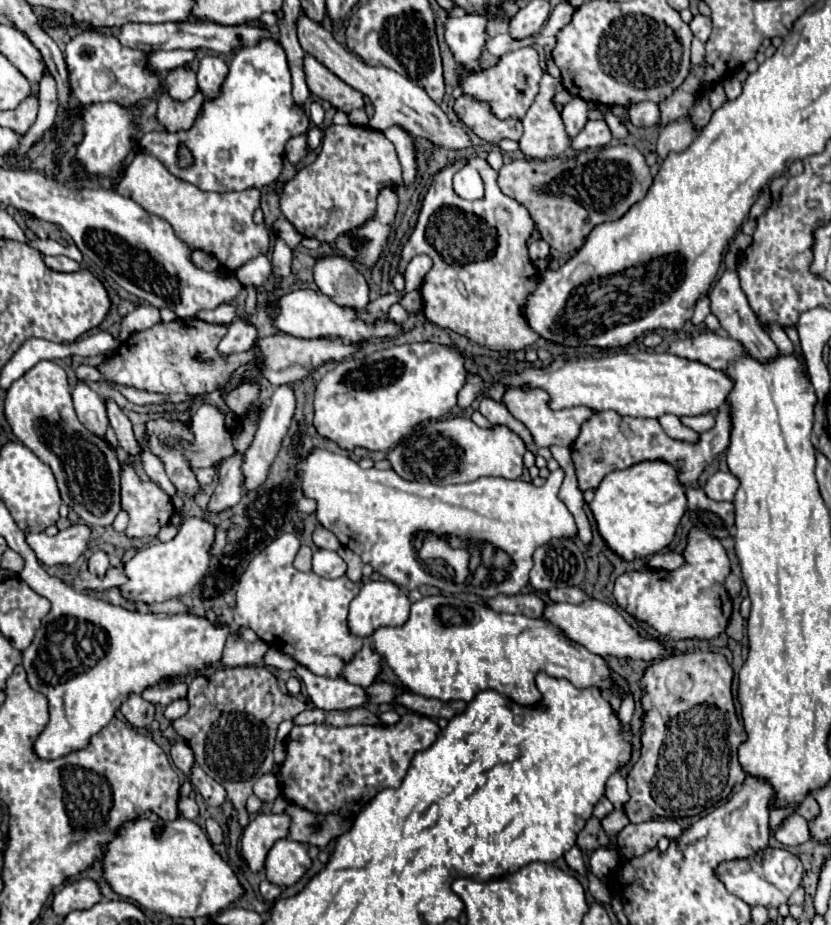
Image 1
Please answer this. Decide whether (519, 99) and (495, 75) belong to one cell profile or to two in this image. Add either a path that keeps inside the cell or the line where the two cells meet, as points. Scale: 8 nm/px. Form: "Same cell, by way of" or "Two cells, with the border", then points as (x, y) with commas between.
Same cell, by way of (517, 101), (501, 96)

